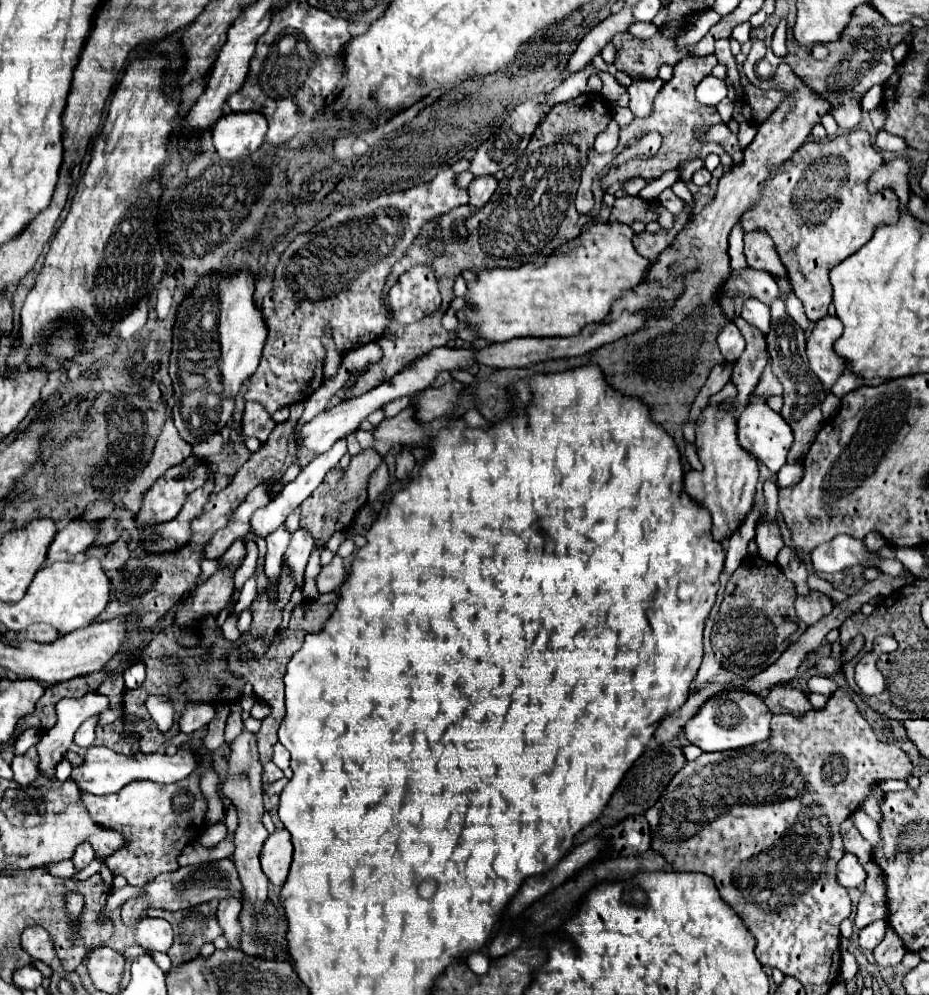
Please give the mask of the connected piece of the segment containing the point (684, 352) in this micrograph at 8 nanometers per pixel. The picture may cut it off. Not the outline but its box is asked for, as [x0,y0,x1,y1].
[587,46,829,423]

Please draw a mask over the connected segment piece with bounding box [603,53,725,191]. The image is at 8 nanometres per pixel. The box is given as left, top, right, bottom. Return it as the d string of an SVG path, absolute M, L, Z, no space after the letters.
M691 53L687 57L683 57L677 65L675 65L675 73L673 79L667 81L663 85L663 89L657 93L655 103L653 103L653 115L647 117L643 123L639 119L633 119L633 123L629 125L629 139L621 139L619 145L621 147L629 147L633 145L641 135L645 135L645 131L655 129L661 133L663 143L659 147L659 151L653 155L653 159L631 159L625 165L619 165L619 169L609 171L607 177L603 177L603 189L607 191L613 183L617 181L625 181L629 177L643 177L643 179L655 179L661 177L663 173L671 171L677 167L677 161L683 159L705 159L709 153L719 153L717 145L697 145L697 141L693 139L693 125L715 125L715 123L725 123L719 115L719 111L711 105L703 105L697 101L695 97L695 87L701 83L701 79L705 79L707 75L711 75L711 69L717 65L715 55L709 57L693 57Z

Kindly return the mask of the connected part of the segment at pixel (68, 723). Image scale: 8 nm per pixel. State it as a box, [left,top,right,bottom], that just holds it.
[37,693,107,777]

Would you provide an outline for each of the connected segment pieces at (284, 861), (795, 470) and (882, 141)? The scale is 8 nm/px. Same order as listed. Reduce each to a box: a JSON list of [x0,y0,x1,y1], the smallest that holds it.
[[261,829,293,885],[777,465,803,487],[875,131,909,153]]

